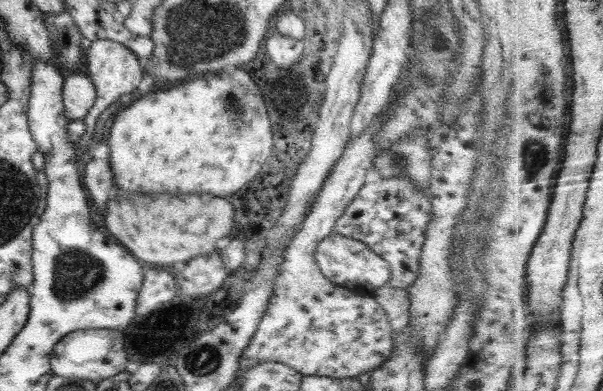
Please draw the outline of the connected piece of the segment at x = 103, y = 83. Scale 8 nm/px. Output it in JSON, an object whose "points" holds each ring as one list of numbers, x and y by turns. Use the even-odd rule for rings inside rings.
{"points":[[102,39,93,41,91,47,87,50,87,72,89,78,93,82,96,90,96,99,91,110,84,116,85,133,79,141,79,150,77,156,81,156,81,152,94,146,92,138,95,134,95,122,99,118,99,114,103,112,113,102,119,103,119,98,122,94,134,92,141,84,143,78,143,64,135,53,128,50,123,44,111,41,110,39]]}

